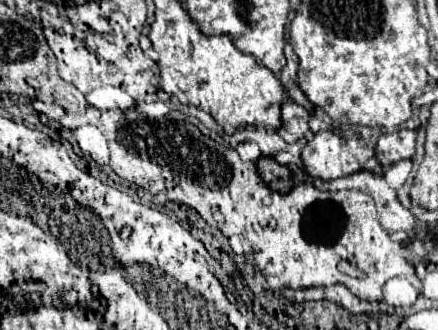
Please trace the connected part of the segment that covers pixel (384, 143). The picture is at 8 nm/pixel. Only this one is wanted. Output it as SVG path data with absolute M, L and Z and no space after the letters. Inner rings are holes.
M410 129L382 135L376 145L376 159L386 167L396 161L414 157L414 153L416 153L414 139L416 139L416 131L410 131Z

